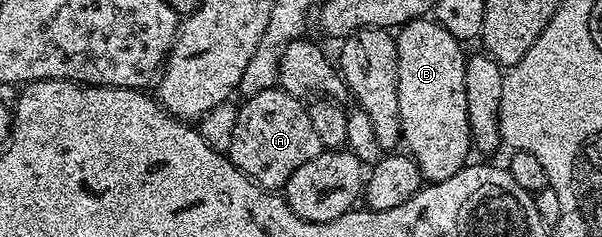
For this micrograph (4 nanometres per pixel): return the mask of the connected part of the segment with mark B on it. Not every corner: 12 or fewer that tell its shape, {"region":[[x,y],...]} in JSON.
{"region":[[432,17],[399,28],[402,143],[429,184],[473,150],[466,51]]}

